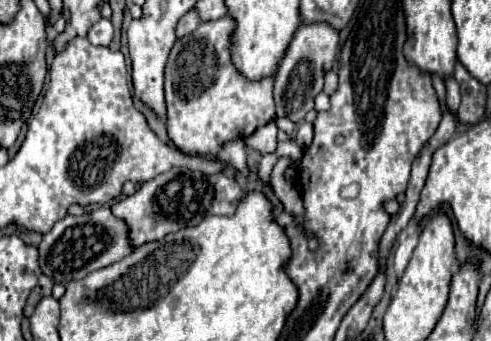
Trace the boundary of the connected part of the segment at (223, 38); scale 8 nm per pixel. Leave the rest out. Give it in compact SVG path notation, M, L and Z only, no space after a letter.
M230 16L220 20L202 22L190 36L178 40L170 52L166 64L166 106L168 106L168 136L176 148L186 154L216 156L224 142L234 138L244 138L244 128L258 128L276 118L274 98L272 98L272 78L258 82L246 80L232 64L230 58L230 36L236 24Z

